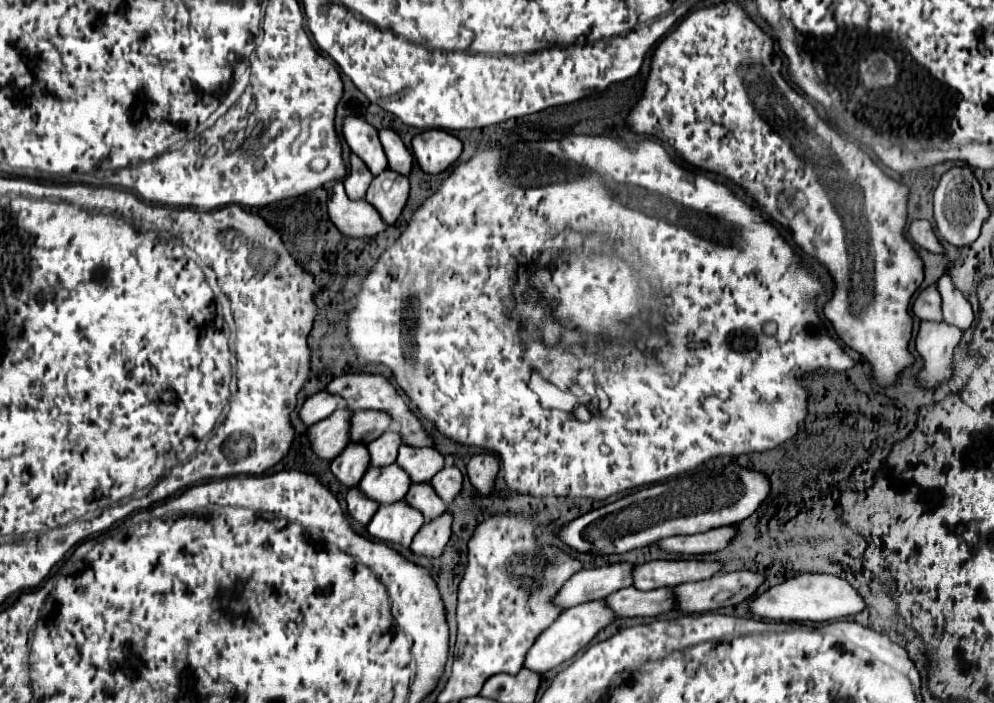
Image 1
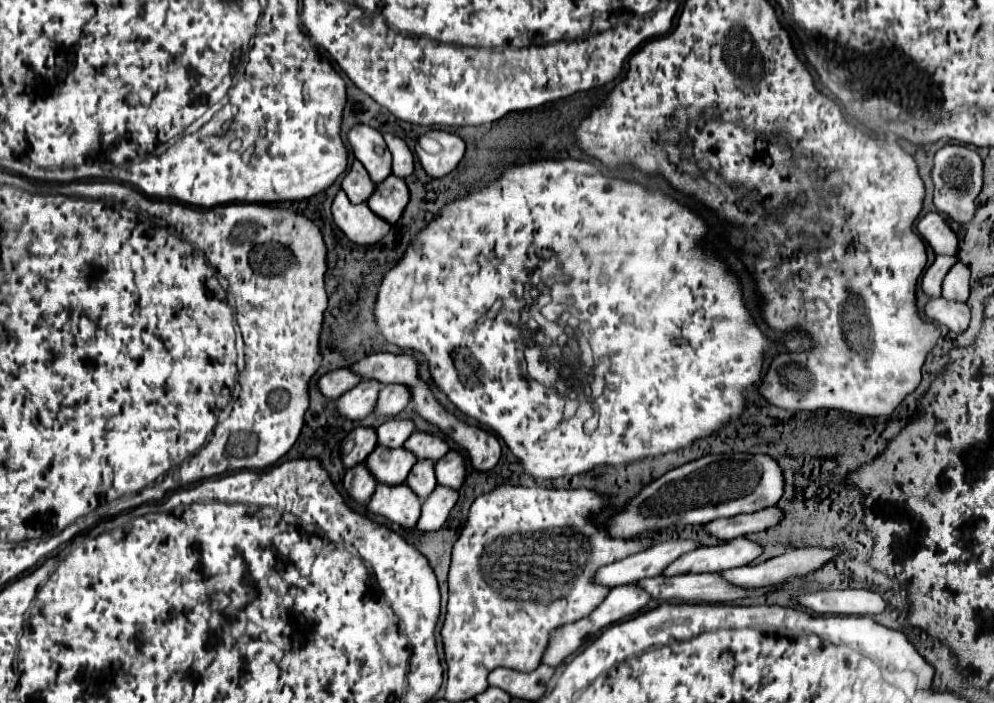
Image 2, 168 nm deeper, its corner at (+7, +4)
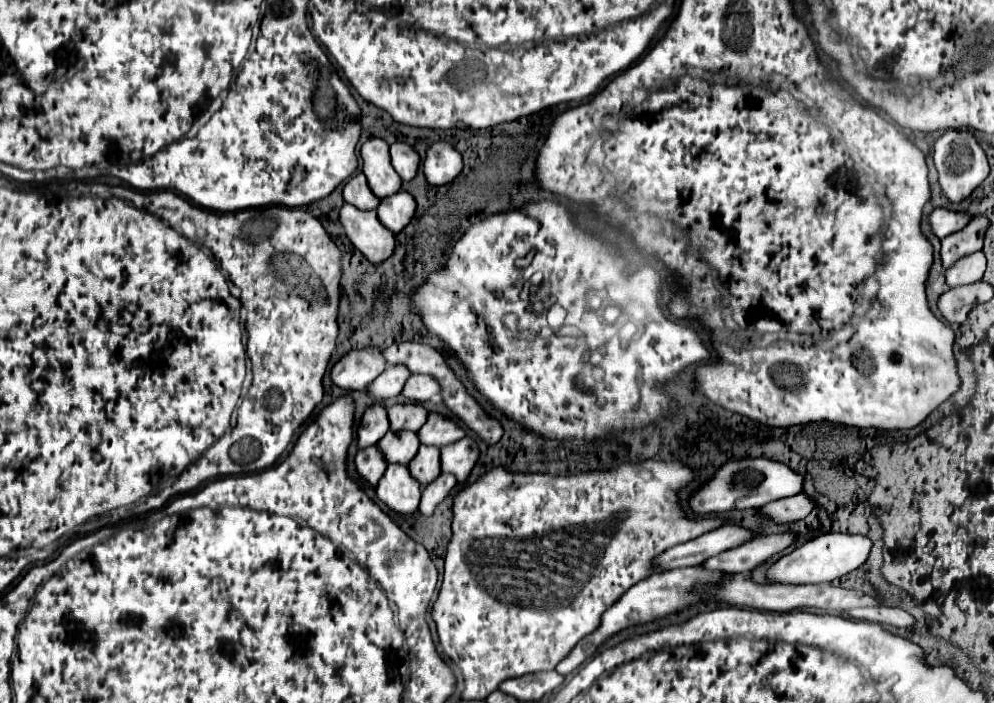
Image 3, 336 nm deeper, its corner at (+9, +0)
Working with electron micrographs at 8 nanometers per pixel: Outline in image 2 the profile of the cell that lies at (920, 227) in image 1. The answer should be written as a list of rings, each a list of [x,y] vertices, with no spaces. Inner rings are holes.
[[[927,213],[925,217],[921,217],[921,221],[917,223],[917,231],[927,239],[935,253],[953,255],[959,249],[959,239],[941,213]]]

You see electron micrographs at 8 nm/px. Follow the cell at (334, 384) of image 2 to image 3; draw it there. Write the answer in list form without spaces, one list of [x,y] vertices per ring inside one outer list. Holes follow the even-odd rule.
[[[379,349],[349,351],[331,369],[331,383],[345,391],[363,391],[377,375],[385,371],[385,361]]]

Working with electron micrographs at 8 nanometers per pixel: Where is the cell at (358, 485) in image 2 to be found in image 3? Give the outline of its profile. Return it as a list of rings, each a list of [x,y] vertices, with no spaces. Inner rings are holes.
[[[373,445],[355,455],[355,467],[357,467],[357,473],[375,487],[379,483],[379,479],[383,477],[387,463],[385,463],[383,455],[379,453],[377,445]]]

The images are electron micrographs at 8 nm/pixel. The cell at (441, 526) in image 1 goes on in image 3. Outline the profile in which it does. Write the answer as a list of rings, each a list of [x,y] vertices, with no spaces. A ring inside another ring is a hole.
[[[441,473],[433,483],[429,483],[425,489],[423,489],[423,495],[421,495],[421,505],[419,505],[419,513],[425,515],[425,517],[431,517],[437,509],[437,505],[441,501],[445,501],[445,497],[451,493],[451,489],[457,485],[455,477],[453,475],[445,475]]]

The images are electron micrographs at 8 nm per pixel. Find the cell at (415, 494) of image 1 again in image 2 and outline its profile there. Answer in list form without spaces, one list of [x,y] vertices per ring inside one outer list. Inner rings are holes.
[[[421,459],[413,465],[409,471],[409,477],[405,481],[421,499],[427,499],[427,495],[435,489],[437,479],[435,479],[435,461],[431,459]]]

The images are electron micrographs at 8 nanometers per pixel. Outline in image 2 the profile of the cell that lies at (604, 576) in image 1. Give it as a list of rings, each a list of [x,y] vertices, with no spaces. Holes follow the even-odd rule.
[[[693,539],[661,541],[643,553],[637,553],[617,563],[601,567],[595,573],[595,581],[607,587],[617,587],[617,585],[627,585],[627,583],[637,583],[645,577],[657,577],[667,569],[671,561],[675,561],[677,557],[689,551],[695,551],[697,547],[701,547],[701,543]]]

